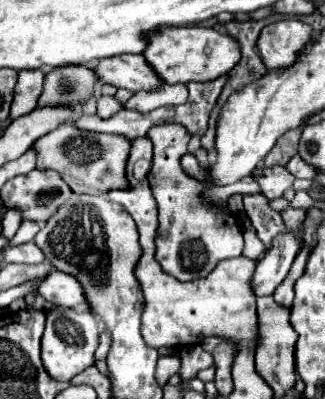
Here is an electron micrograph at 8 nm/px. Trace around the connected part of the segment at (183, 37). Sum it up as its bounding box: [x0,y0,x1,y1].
[144,27,242,85]

